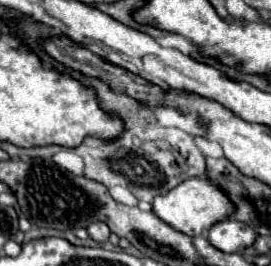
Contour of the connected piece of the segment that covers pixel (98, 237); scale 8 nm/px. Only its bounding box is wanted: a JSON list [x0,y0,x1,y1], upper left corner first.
[88,221,110,243]

